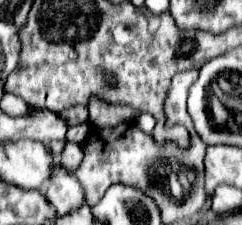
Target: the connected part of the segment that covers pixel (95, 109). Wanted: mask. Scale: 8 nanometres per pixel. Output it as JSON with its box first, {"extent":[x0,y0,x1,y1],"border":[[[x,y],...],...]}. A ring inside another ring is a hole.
{"extent":[88,98,138,128],"border":[[[98,98],[90,100],[88,112],[90,112],[90,124],[94,128],[114,128],[114,124],[126,124],[138,116],[138,112],[134,108],[104,104]]]}

